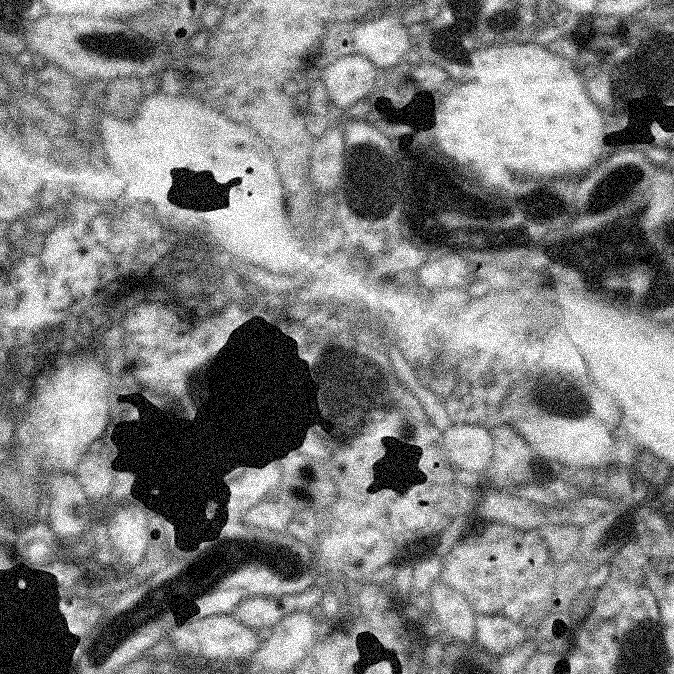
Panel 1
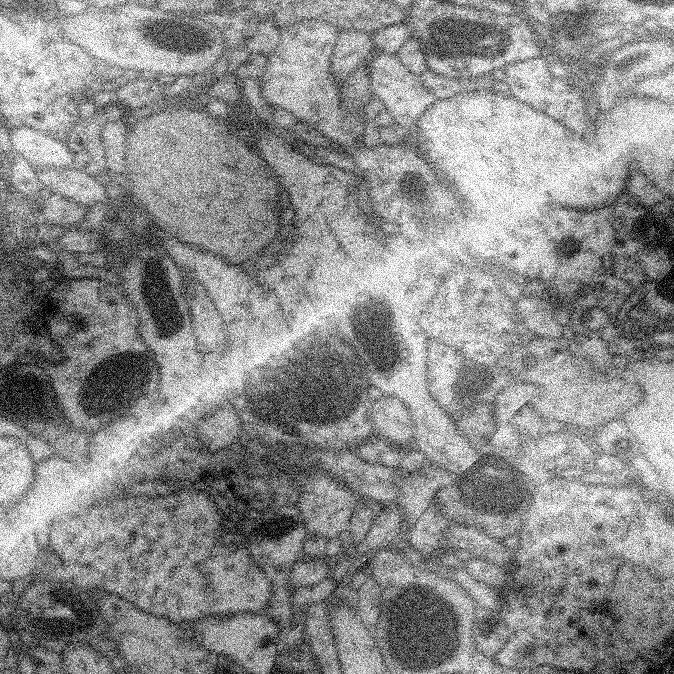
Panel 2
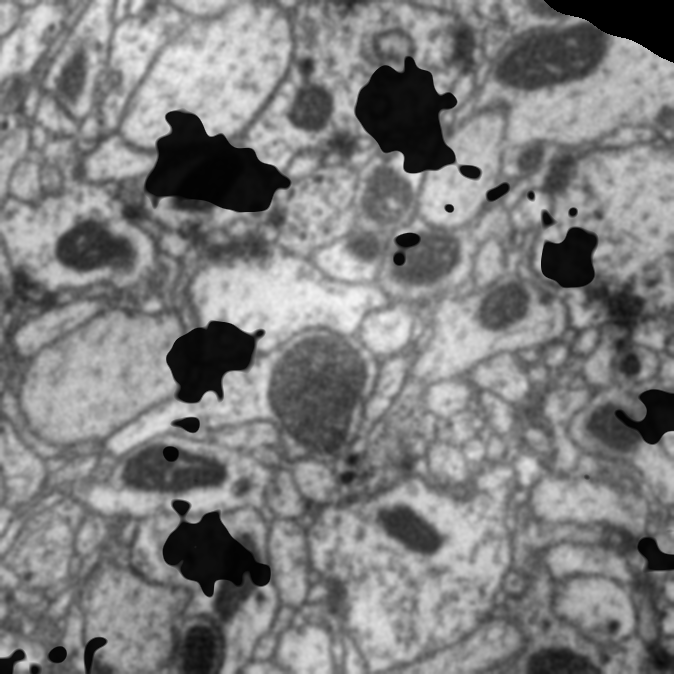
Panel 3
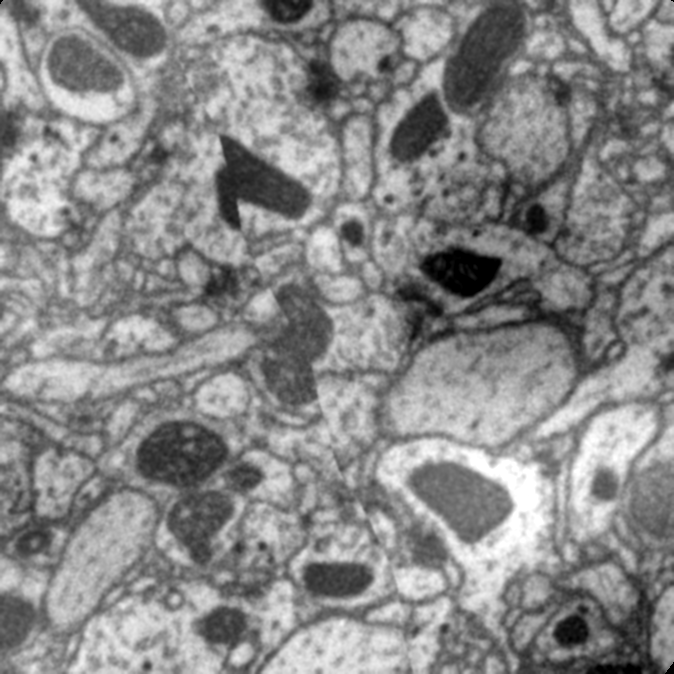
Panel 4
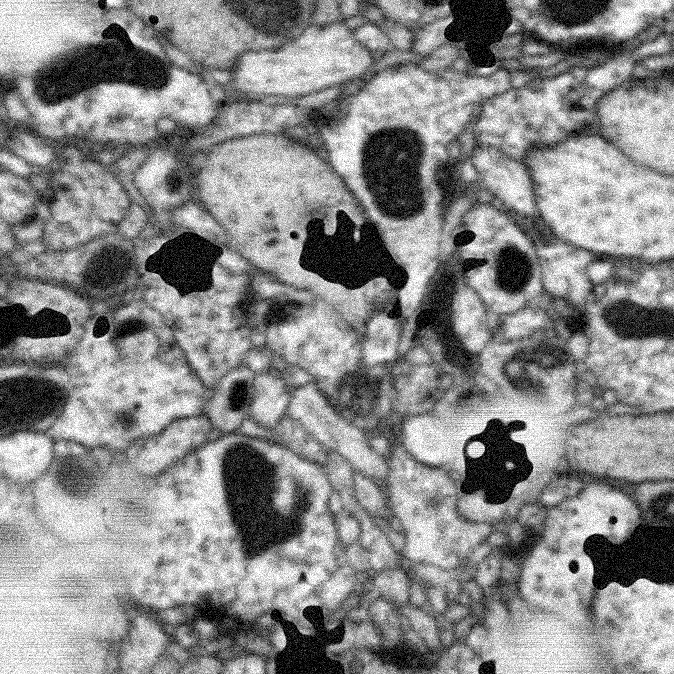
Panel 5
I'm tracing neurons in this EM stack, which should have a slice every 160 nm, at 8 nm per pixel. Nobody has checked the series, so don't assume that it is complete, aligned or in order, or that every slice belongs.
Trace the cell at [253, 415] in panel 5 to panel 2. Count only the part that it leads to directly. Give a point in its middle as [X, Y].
[222, 431]

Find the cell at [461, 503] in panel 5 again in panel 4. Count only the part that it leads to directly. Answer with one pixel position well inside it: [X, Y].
[123, 414]

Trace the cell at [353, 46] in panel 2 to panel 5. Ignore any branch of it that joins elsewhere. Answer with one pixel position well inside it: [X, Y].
[424, 40]

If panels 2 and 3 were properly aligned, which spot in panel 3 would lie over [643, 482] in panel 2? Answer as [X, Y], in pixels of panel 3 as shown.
[568, 167]

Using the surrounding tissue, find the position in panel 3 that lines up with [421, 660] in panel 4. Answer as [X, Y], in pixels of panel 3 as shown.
[117, 79]

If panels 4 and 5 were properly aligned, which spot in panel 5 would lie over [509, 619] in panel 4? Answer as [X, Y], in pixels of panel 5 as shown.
[454, 56]

